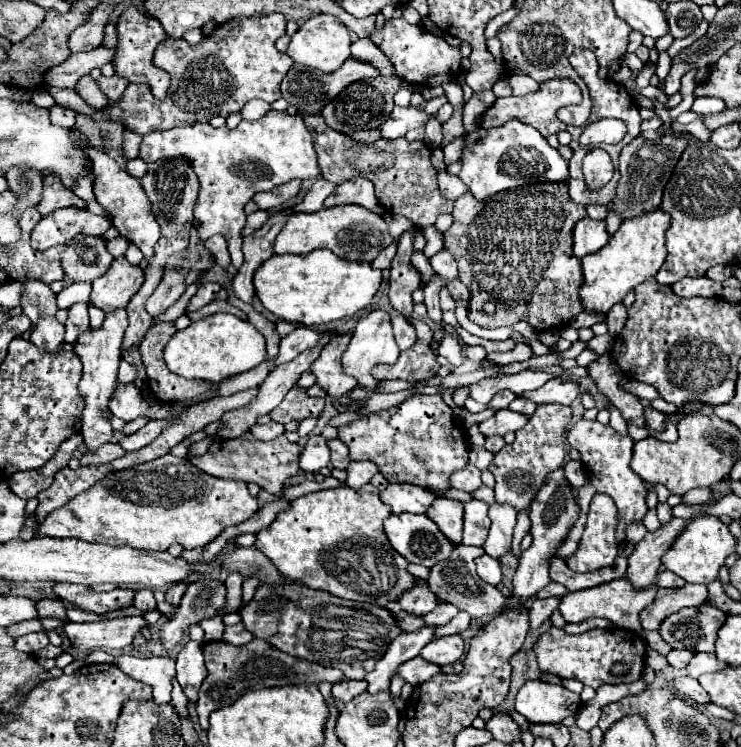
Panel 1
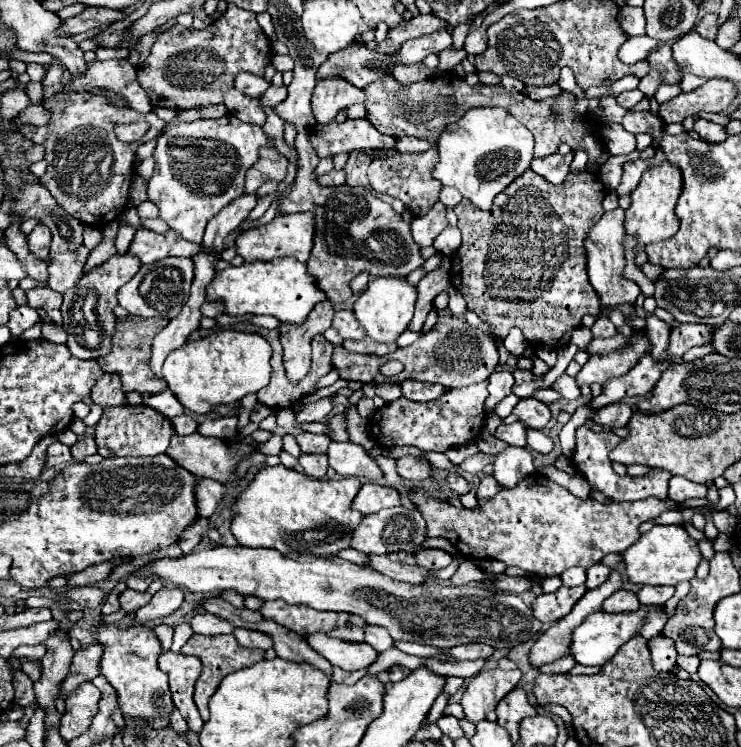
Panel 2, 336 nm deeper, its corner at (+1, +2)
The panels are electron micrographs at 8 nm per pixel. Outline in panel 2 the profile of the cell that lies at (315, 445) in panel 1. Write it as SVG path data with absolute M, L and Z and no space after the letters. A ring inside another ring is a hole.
M302 453L298 461L300 461L300 467L304 469L306 475L310 475L314 479L324 479L326 477L326 467L328 467L328 457L326 455Z

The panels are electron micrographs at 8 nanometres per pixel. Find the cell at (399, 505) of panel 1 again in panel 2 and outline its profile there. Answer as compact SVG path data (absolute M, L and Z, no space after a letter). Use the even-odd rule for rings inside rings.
M364 483L356 499L352 501L352 509L360 511L362 515L372 515L384 507L396 507L396 505L400 505L398 491L394 487L378 483Z

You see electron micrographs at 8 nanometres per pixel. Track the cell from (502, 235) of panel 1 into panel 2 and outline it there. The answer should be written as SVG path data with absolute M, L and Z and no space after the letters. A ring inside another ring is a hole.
M528 171L494 197L492 209L482 211L468 199L462 199L460 205L452 209L458 215L462 245L452 255L450 281L464 295L468 309L496 329L498 339L504 339L510 327L520 327L532 347L560 349L570 343L572 331L580 327L582 315L590 313L600 317L602 303L586 275L584 237L588 229L602 217L602 199L606 193L608 189L600 177L588 171L578 175L568 173L560 185L552 185L542 175Z

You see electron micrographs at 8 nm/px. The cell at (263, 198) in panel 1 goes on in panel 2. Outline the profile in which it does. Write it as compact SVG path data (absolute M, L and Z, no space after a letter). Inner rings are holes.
M260 149L258 163L246 173L244 193L256 193L258 187L266 181L276 181L276 183L284 181L286 167L288 167L288 159L284 155L270 149Z

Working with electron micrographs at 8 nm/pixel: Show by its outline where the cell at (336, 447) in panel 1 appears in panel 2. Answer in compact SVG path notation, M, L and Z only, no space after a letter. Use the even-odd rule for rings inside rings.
M300 433L296 437L300 449L304 453L326 453L328 445L330 445L330 437L328 435L314 435L314 433Z

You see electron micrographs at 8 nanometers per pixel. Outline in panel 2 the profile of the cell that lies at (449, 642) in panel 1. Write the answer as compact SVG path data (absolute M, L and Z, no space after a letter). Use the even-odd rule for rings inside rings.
M470 643L470 645L458 645L456 649L448 649L448 657L454 661L462 661L462 659L488 659L492 657L494 649L490 645L482 645L482 643Z

